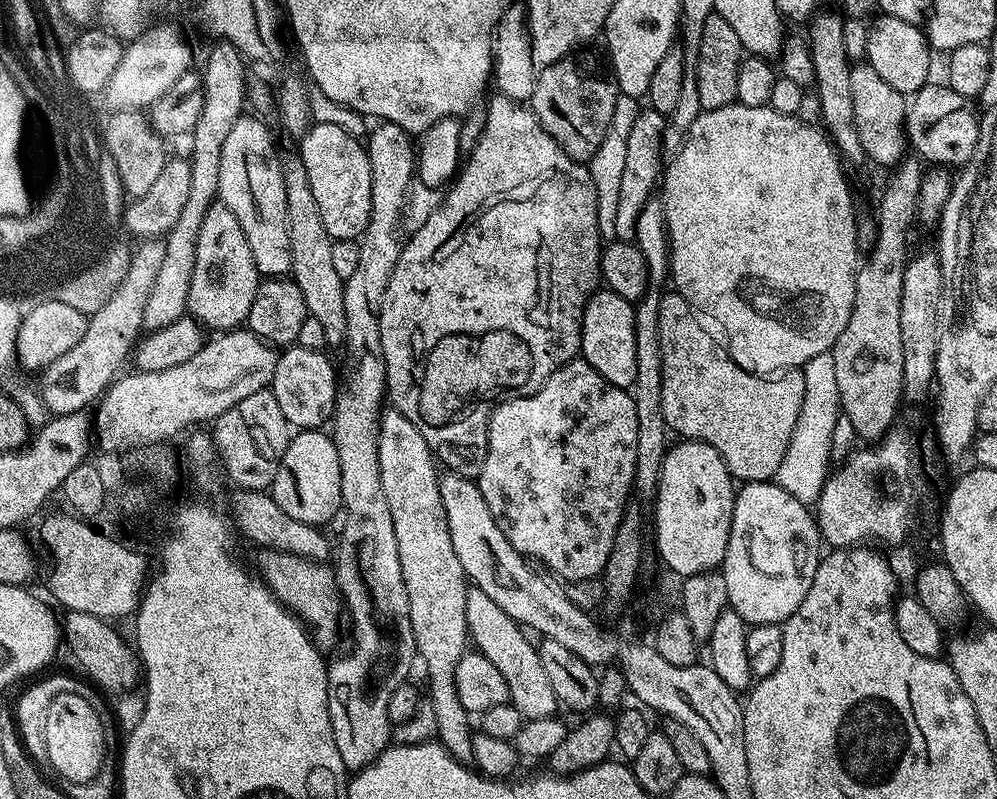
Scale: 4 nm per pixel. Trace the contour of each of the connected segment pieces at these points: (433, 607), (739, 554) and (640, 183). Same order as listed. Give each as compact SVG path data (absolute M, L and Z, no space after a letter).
M385 407L380 413L378 430L378 470L386 503L390 506L390 518L394 518L394 538L398 538L410 626L419 659L424 659L424 668L428 671L426 696L434 710L434 718L438 718L436 740L455 760L468 762L472 758L473 729L468 728L469 713L464 711L462 702L458 702L454 670L470 644L466 622L470 584L462 570L462 562L458 562L458 554L454 554L454 542L450 542L436 468L438 464L432 447L426 438L422 438L418 426L397 408Z
M774 482L763 484L744 484L736 493L734 514L730 522L730 542L726 546L726 558L722 571L726 578L728 607L742 617L745 624L779 624L783 625L802 606L810 582L822 559L822 537L816 526L815 515L809 505L798 502L794 494L786 494Z
M650 106L643 107L634 118L633 127L629 131L629 141L626 142L625 167L618 193L617 221L615 222L617 240L633 241L635 239L642 206L653 197L655 186L657 189L664 164L663 135L666 124L665 113L656 111Z

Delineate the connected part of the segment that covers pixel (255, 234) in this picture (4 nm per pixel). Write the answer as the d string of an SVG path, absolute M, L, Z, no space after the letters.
M241 114L234 122L234 126L230 126L230 134L226 134L226 142L222 142L222 162L218 166L218 200L224 207L230 210L230 214L234 214L234 218L238 218L238 226L242 226L242 234L246 234L246 242L250 246L250 254L254 258L254 266L256 271L264 278L284 278L291 273L292 259L290 258L290 230L286 222L286 186L282 183L282 172L280 170L280 161L277 153L272 153L268 147L272 144L272 136L268 133L268 128L264 124L259 124L254 117L249 114Z

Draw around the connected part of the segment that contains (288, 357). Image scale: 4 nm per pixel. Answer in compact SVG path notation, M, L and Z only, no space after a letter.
M299 346L285 347L277 355L270 387L274 398L278 398L278 407L282 409L286 422L293 429L320 430L332 419L332 411L336 408L338 380L336 384L336 368L324 355L325 353L321 350L306 350Z

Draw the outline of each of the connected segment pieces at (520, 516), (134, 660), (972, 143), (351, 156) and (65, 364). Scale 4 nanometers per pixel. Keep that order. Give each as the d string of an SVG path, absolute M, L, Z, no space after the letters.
M577 358L552 372L550 378L533 396L519 396L513 400L504 400L493 408L492 417L488 420L488 449L478 483L482 490L482 498L486 498L486 506L490 506L490 514L494 514L494 522L498 522L498 530L506 534L510 546L514 546L514 550L518 550L521 556L531 558L533 561L541 560L549 568L547 569L549 573L557 572L561 576L559 577L561 581L592 580L603 573L606 558L610 558L614 530L618 530L618 522L622 518L625 506L630 502L631 496L628 495L633 495L634 492L636 483L634 466L637 458L638 410L634 410L634 398L631 391L606 382L606 378L602 378L602 374L594 370L594 366L590 366L582 358Z
M65 611L62 616L62 640L72 651L74 659L80 663L80 668L100 688L115 694L127 693L135 689L142 680L142 665L134 651L133 645L128 644L115 632L109 621L98 618L94 614Z
M929 82L922 90L918 90L910 97L906 104L904 113L904 130L908 134L908 143L911 151L921 161L932 166L943 166L945 169L953 170L959 166L967 165L971 155L976 151L976 143L980 141L980 116L972 109L973 101L969 97L958 94L954 89L948 87L947 83Z
M317 123L299 137L298 144L298 155L306 166L306 178L310 178L310 190L314 190L314 202L318 202L318 214L322 214L326 234L330 234L333 240L359 241L370 222L370 158L367 147L341 126Z
M148 238L143 241L140 249L133 251L129 262L129 269L126 276L119 282L117 288L110 298L106 299L105 305L96 313L88 316L88 324L84 331L75 337L76 344L72 344L61 351L58 358L54 358L39 373L40 386L38 395L42 403L48 408L52 416L65 416L91 409L99 401L107 390L109 384L116 379L124 359L129 359L134 345L144 325L142 310L146 308L146 298L150 296L150 286L154 284L154 278L158 276L158 269L162 266L162 254L164 253L164 242L160 238Z

